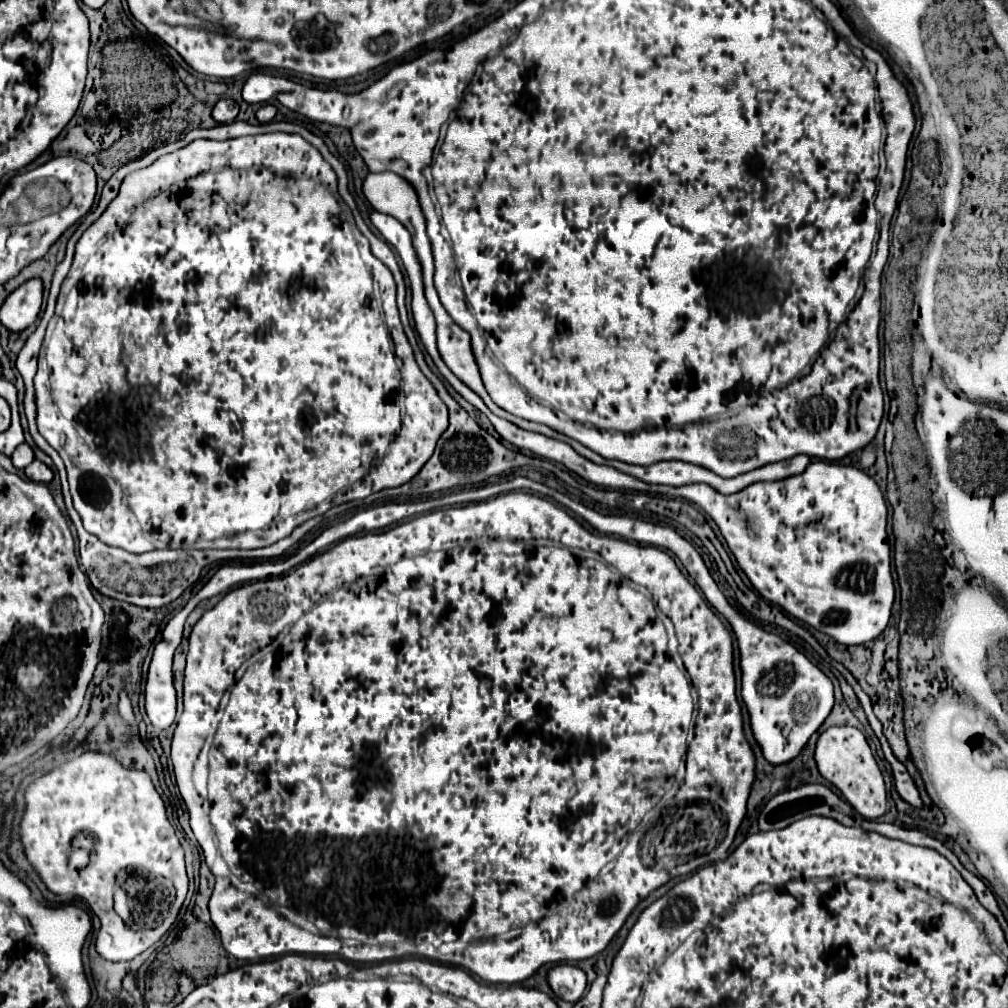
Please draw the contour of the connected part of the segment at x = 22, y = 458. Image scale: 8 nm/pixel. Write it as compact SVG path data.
M23 443L23 445L19 445L15 449L15 453L11 455L11 459L13 459L13 465L17 469L25 469L27 465L31 465L35 461L35 455L33 455L33 449L27 443Z

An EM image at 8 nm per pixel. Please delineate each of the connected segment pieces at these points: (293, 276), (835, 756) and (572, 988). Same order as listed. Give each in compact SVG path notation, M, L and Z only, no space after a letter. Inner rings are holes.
M295 133L247 135L247 137L229 139L229 141L197 139L179 151L173 151L169 155L159 157L153 165L127 175L121 183L119 195L109 203L105 213L95 223L91 224L76 244L70 271L61 286L56 302L55 316L58 317L60 314L61 317L57 319L57 327L51 335L49 345L47 345L46 369L49 371L51 393L47 393L47 385L37 385L37 391L39 391L39 397L37 397L39 433L47 439L47 443L53 449L57 449L57 453L65 461L73 505L75 505L77 513L81 515L85 529L91 531L93 535L99 535L99 539L103 543L109 543L113 547L121 547L121 549L131 551L131 553L147 553L147 551L155 551L155 549L259 549L259 547L273 545L273 543L289 537L293 533L293 529L299 527L301 523L305 523L307 519L323 515L323 513L309 513L309 511L313 511L315 507L319 507L325 501L327 501L327 509L331 509L335 505L355 501L355 499L365 499L367 495L377 493L381 489L397 487L397 485L411 481L421 471L421 467L429 461L429 457L433 455L437 439L441 437L441 433L449 425L449 409L439 399L439 395L435 393L435 387L431 385L431 381L427 381L427 377L423 377L421 369L417 367L413 349L411 349L411 345L403 333L399 313L397 313L397 305L395 305L395 281L393 281L391 271L374 257L369 241L355 227L353 213L343 203L343 199L337 191L337 175L335 175L333 167L323 159L323 155L319 153L319 149L315 145L311 145L301 135L295 135ZM139 425L149 425L149 429L147 429L149 435L137 435L137 433L141 433Z
M843 725L843 727L829 727L827 731L823 731L817 739L815 761L821 775L843 793L845 801L851 803L857 813L861 813L867 819L879 819L881 815L885 815L887 811L885 781L871 753L869 743L859 729L851 725Z
M557 965L547 977L553 993L563 1001L579 1001L587 987L587 975L575 965Z

